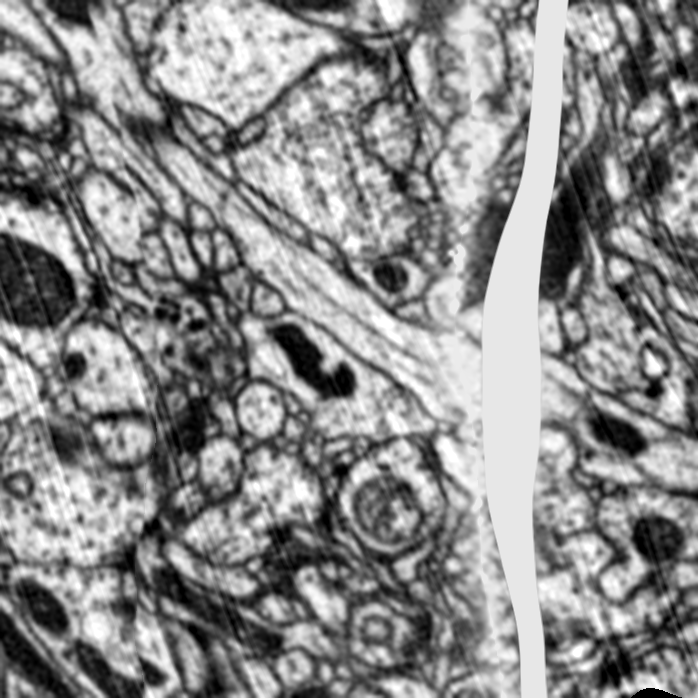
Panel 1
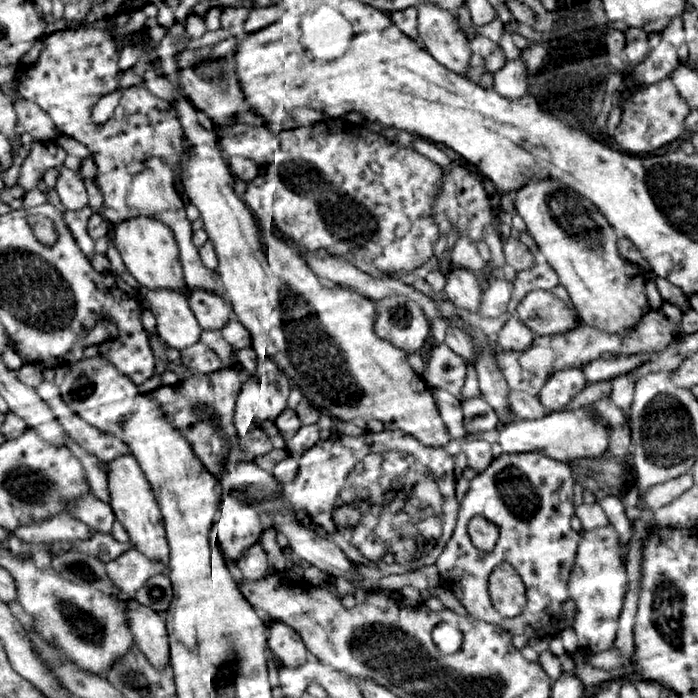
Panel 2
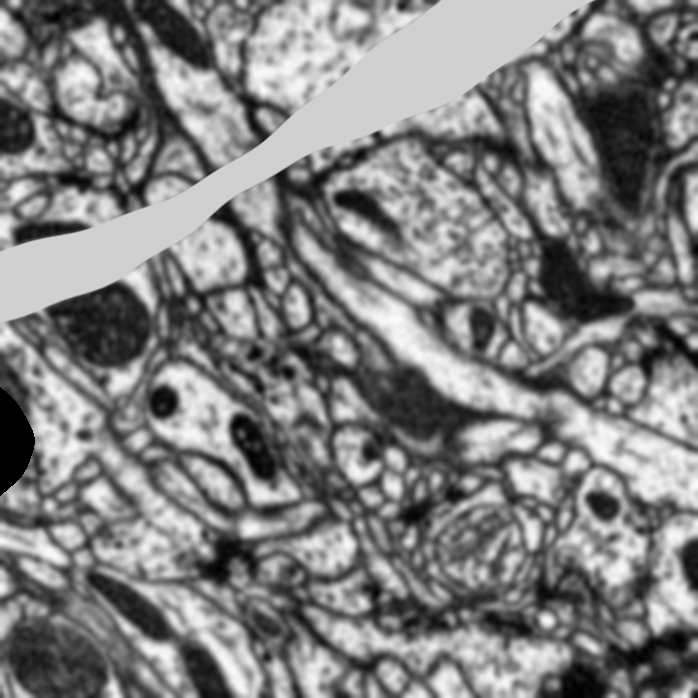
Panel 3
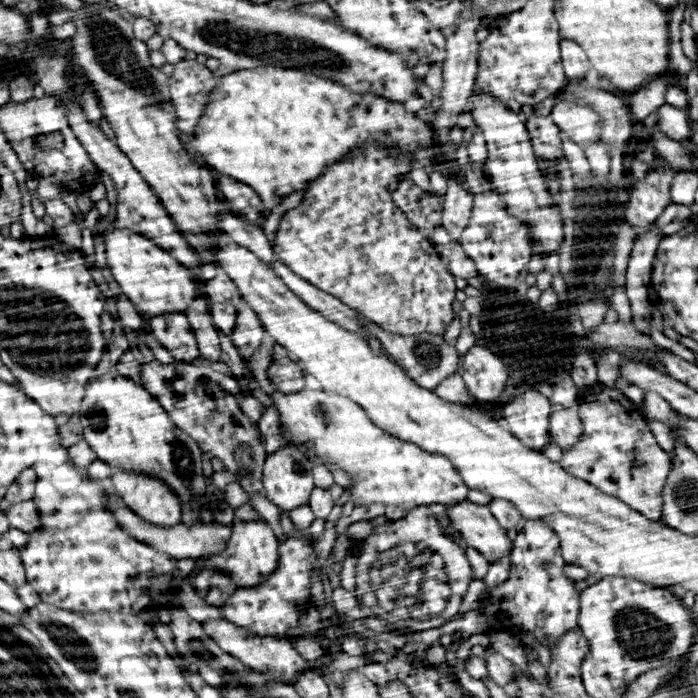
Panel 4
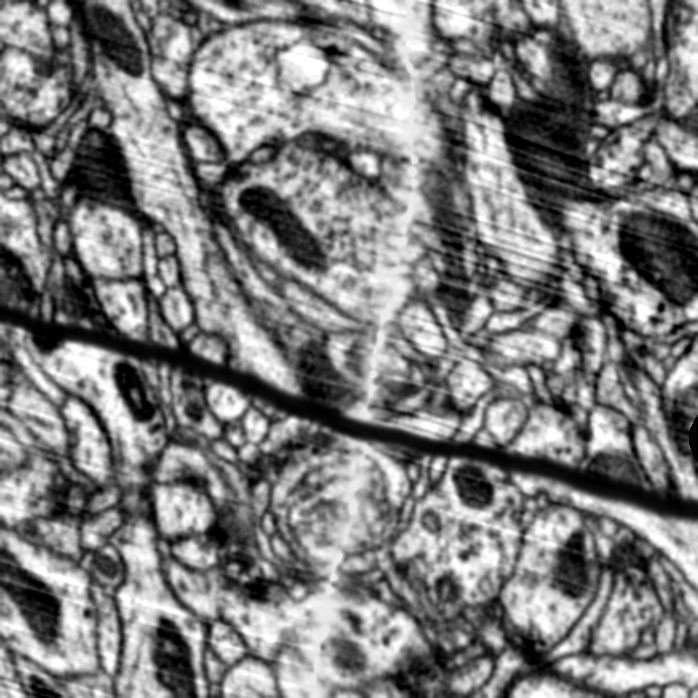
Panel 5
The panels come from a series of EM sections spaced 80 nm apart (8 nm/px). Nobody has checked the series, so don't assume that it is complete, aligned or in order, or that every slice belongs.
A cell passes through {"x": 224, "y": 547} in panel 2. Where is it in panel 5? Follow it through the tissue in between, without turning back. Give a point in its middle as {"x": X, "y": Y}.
{"x": 178, "y": 510}

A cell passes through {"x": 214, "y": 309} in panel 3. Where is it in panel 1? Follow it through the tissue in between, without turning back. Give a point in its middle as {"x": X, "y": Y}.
{"x": 149, "y": 250}

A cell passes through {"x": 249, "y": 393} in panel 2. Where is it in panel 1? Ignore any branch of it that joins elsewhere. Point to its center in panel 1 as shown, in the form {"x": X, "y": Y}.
{"x": 260, "y": 408}

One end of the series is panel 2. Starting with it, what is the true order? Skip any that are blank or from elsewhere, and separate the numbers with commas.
2, 5, 3, 4, 1

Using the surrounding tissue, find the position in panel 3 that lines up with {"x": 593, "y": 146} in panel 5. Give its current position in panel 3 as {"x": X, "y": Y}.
{"x": 661, "y": 103}

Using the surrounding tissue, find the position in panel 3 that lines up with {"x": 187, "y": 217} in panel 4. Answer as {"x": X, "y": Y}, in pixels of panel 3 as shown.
{"x": 221, "y": 152}

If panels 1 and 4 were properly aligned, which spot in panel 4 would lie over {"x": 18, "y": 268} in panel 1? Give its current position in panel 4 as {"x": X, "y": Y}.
{"x": 33, "y": 315}

